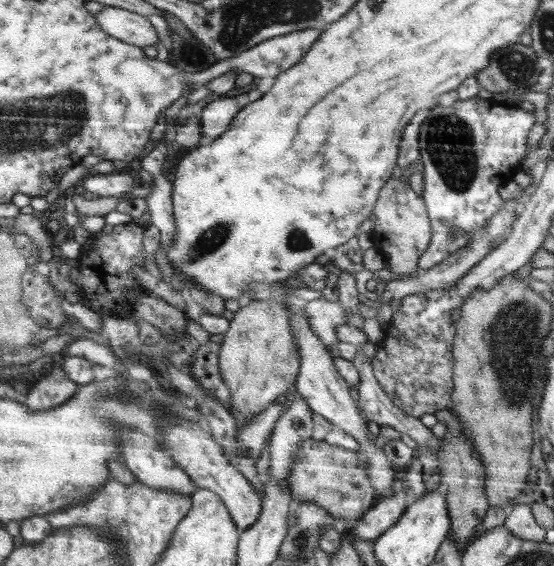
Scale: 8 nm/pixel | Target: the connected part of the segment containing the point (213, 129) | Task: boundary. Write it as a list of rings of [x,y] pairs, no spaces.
[[[273,78],[262,80],[257,89],[233,97],[216,97],[200,113],[203,142],[210,142],[229,131],[236,115],[248,104],[260,100],[269,91]]]

